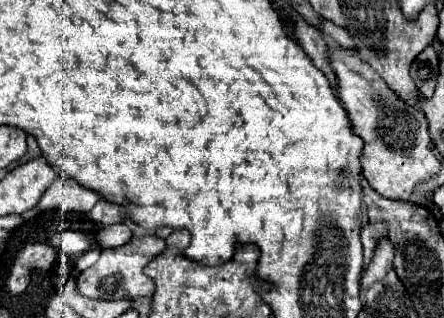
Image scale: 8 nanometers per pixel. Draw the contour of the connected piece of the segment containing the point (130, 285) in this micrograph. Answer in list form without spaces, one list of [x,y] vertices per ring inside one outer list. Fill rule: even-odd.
[[[157,236],[133,238],[125,246],[101,250],[99,260],[91,268],[87,268],[79,274],[77,292],[85,298],[95,298],[95,300],[135,300],[135,298],[143,298],[143,296],[153,296],[155,284],[151,282],[149,276],[143,274],[143,268],[147,262],[151,262],[163,250],[165,250],[165,242]]]

